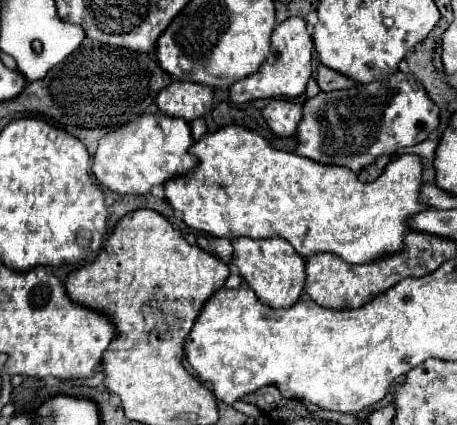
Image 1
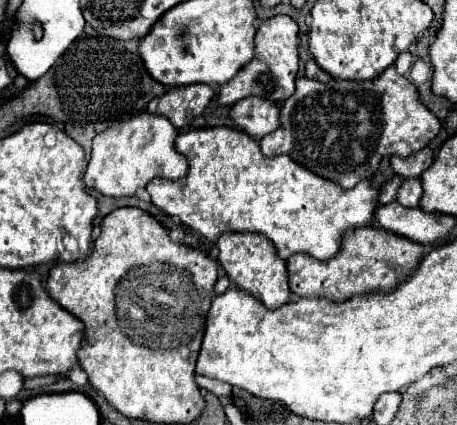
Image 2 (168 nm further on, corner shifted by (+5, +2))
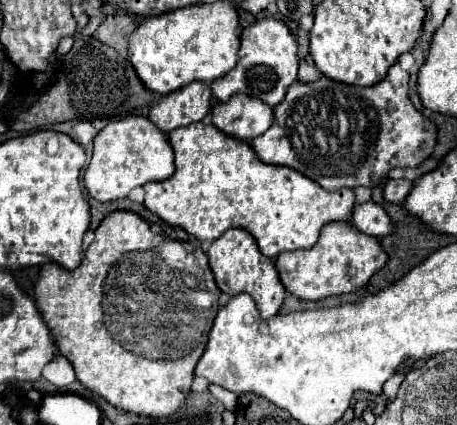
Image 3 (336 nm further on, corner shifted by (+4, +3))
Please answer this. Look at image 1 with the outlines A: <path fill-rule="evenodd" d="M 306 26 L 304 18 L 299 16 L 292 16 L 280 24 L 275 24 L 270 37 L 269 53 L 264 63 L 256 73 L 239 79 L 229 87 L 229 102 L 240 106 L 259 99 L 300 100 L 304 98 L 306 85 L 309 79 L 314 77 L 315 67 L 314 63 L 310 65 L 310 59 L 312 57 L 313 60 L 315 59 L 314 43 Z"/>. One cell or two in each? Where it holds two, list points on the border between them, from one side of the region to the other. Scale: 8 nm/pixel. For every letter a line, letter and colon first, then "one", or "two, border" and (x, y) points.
A: one

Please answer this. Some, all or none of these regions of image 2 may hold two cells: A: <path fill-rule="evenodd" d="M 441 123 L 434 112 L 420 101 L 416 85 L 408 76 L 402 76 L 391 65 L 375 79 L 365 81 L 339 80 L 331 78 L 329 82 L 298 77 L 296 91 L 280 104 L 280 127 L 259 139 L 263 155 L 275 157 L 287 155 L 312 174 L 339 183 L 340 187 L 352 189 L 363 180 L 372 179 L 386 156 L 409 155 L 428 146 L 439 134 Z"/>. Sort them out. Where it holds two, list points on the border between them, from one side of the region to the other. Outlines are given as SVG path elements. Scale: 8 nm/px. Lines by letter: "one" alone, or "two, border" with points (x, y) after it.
A: one

